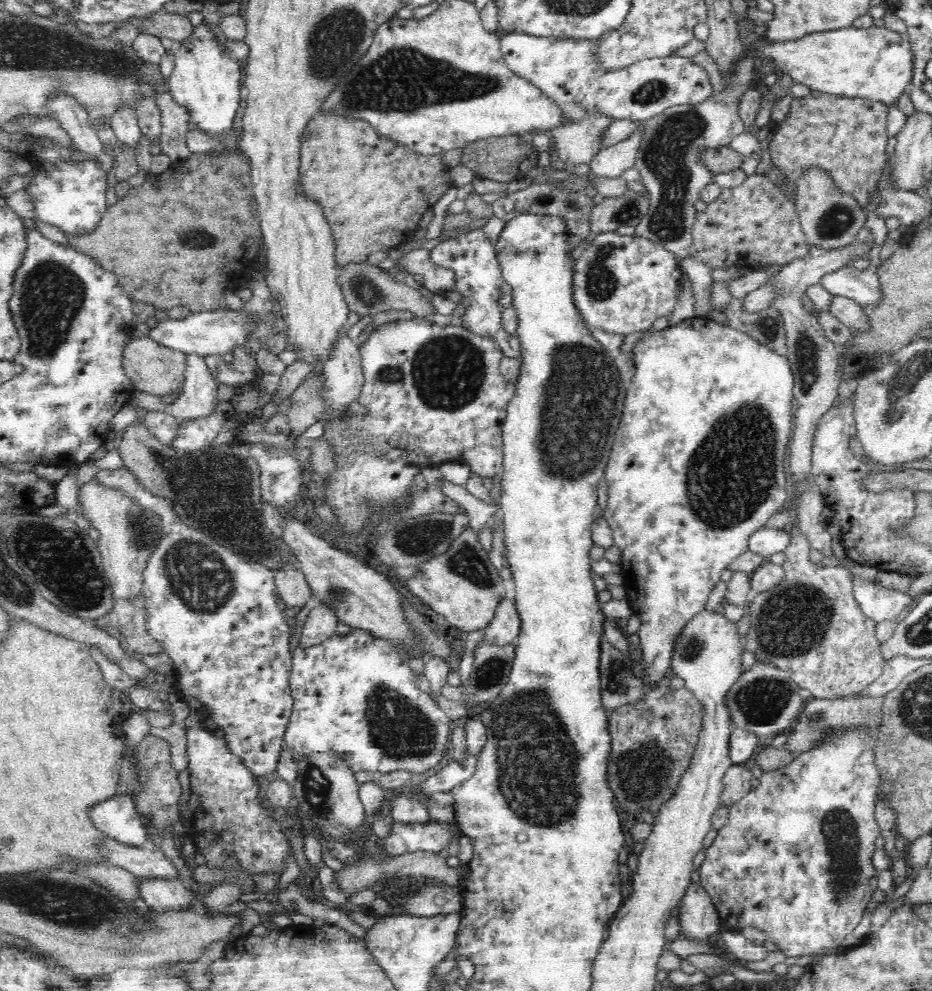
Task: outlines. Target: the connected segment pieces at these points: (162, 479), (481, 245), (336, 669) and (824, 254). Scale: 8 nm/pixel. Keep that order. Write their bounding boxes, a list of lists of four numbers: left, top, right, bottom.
[[118,417,300,574],[430,227,522,358],[285,629,453,775],[768,239,874,482]]

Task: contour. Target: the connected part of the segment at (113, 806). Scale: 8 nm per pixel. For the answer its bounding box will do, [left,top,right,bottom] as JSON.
[91,793,151,849]

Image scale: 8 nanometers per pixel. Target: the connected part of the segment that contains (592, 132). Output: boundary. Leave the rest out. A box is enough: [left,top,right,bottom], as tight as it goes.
[550,110,614,170]

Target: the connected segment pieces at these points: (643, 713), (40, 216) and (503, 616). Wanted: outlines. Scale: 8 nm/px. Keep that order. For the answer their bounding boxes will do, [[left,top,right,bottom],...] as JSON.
[[608,675,706,819],[26,160,108,236],[483,588,521,646]]

